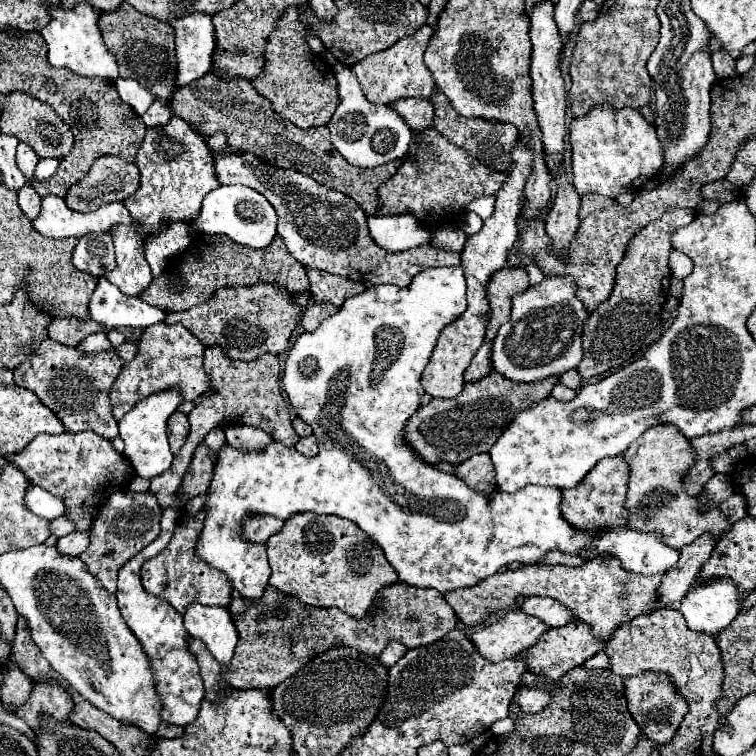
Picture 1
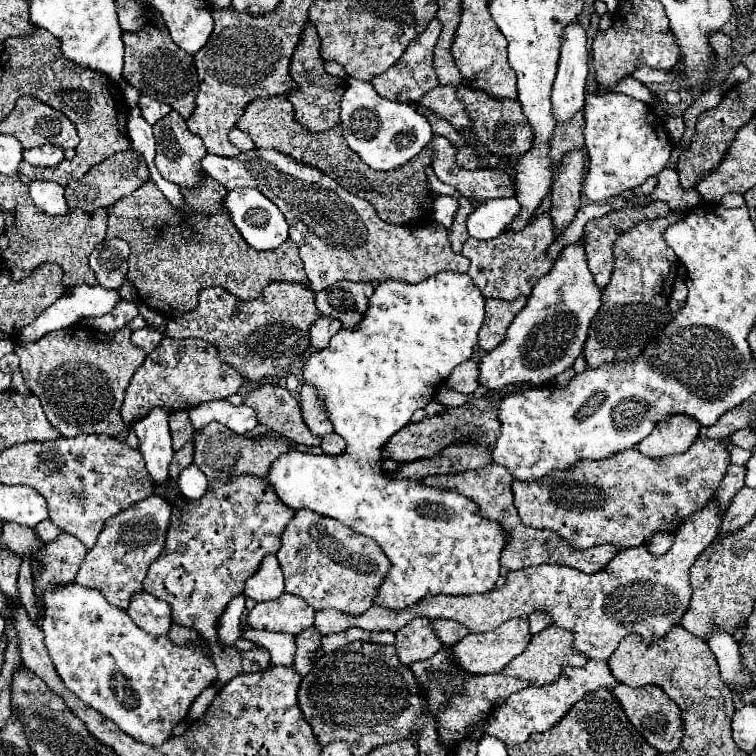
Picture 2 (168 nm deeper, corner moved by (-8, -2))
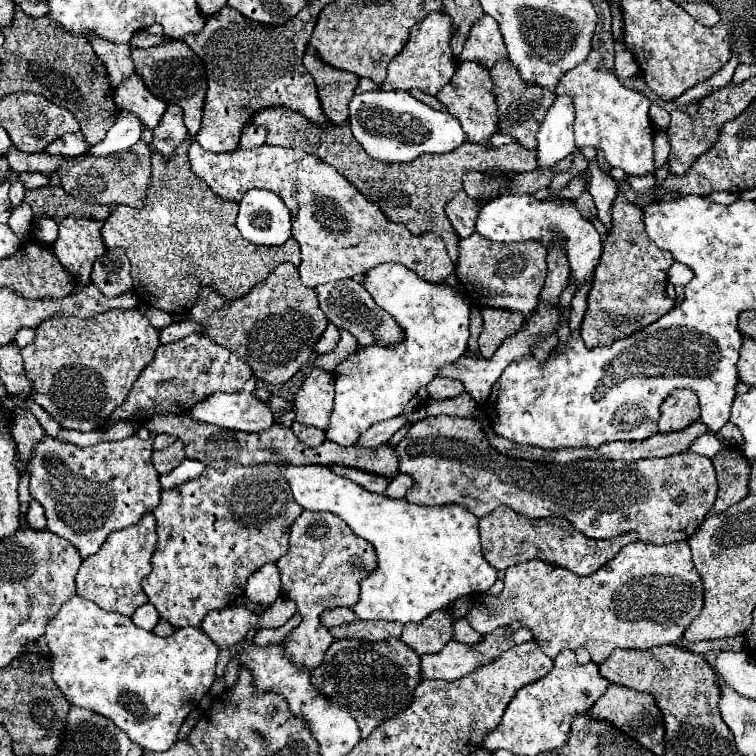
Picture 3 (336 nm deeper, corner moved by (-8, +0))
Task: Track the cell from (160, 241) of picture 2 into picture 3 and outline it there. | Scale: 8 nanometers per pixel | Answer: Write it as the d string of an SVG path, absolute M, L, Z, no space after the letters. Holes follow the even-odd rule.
M184 141L170 161L154 153L144 207L132 209L118 205L102 227L106 247L122 247L126 251L132 263L134 293L140 301L170 315L190 311L200 285L210 285L228 299L240 299L280 263L300 265L300 247L292 237L278 247L258 247L240 235L236 227L238 203L216 197L216 193L192 173L186 155L188 145L190 143Z

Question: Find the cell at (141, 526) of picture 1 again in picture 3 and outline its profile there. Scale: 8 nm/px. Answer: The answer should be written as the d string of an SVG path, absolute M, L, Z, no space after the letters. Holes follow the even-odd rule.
M148 511L136 525L114 531L98 553L86 557L80 565L76 575L76 591L80 597L94 601L104 611L114 611L120 615L132 615L136 607L148 601L146 593L140 587L140 581L150 573L150 557L156 551L158 537L156 537L156 519L152 511Z

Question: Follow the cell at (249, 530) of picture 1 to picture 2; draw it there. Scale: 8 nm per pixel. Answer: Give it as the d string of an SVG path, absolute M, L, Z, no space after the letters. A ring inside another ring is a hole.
M240 475L230 479L210 479L208 489L202 499L190 501L190 499L174 499L168 501L172 507L170 527L166 533L166 545L160 557L152 563L148 569L148 575L144 579L144 591L154 595L156 599L166 601L172 607L172 621L184 627L194 628L208 641L214 663L218 669L218 683L226 685L236 673L242 671L242 651L238 649L226 649L218 644L216 625L218 617L224 613L230 599L240 595L244 591L244 583L248 577L252 577L262 563L262 559L268 553L276 553L282 545L282 531L292 519L294 511L288 509L284 503L280 503L280 497L276 495L272 483L266 477L252 477L252 475Z

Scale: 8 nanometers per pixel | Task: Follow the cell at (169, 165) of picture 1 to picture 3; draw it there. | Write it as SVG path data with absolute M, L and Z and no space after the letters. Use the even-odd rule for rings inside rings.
M168 105L164 117L160 119L154 133L154 149L162 153L164 161L170 161L172 153L184 143L192 141L184 121L182 121L182 109L178 105Z

